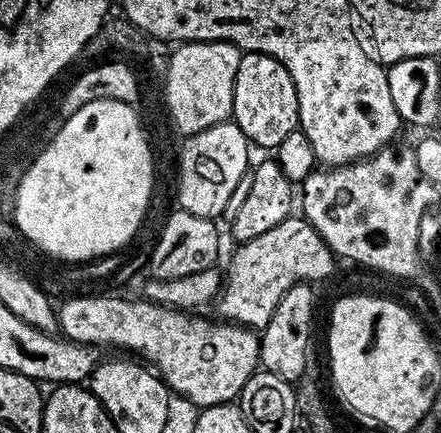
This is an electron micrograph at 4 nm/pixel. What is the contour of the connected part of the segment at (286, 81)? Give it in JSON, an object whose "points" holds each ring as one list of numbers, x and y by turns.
{"points":[[244,52,240,55,238,72,234,80,234,100,231,117,242,128,253,147,265,146,268,152,275,151,278,144,300,124,298,96,290,72,278,61,265,54]]}

